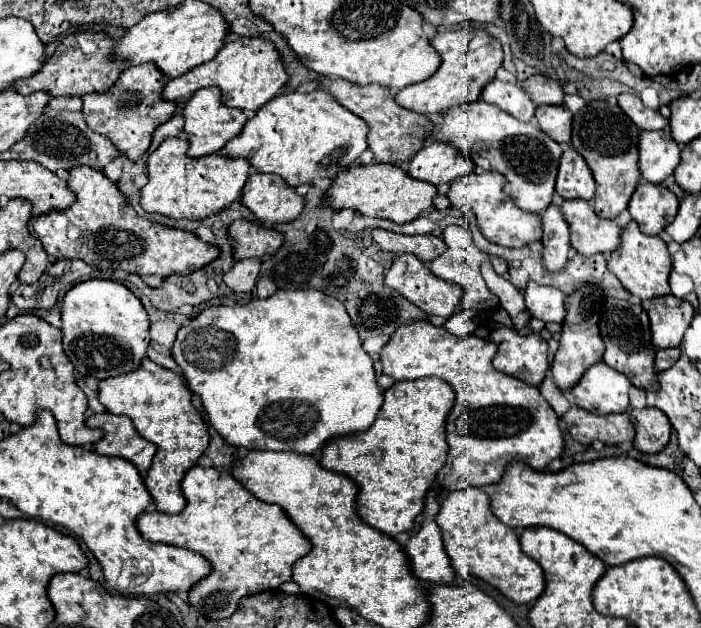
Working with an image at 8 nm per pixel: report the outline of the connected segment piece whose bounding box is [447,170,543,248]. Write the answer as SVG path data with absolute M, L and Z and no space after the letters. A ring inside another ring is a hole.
M475 170L469 172L463 178L457 178L449 190L447 190L447 198L451 200L451 204L455 208L461 210L461 202L467 196L467 202L473 210L473 214L477 216L477 224L483 232L483 236L499 246L507 246L507 248L521 248L533 242L541 242L541 216L539 214L529 214L527 210L521 210L513 198L509 198L509 194L505 194L505 178L501 178L501 174L497 172L481 172L477 174Z

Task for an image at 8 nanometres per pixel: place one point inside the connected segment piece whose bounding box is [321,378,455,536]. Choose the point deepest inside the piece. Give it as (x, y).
(395, 462)

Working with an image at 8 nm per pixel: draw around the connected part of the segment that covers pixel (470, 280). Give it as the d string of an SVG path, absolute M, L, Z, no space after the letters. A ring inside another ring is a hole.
M447 226L443 230L443 240L447 244L447 250L437 260L431 262L431 272L437 278L441 278L441 280L447 280L451 284L461 286L461 290L465 294L465 306L463 308L471 308L471 310L493 310L493 308L497 308L499 300L491 294L491 290L485 286L485 280L481 278L481 264L483 262L491 262L493 270L499 276L503 276L507 272L507 262L501 260L501 258L497 258L497 256L489 256L489 254L481 252L475 246L469 230L463 228L463 226Z

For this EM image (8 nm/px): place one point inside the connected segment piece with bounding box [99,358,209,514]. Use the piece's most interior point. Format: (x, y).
(157, 400)

